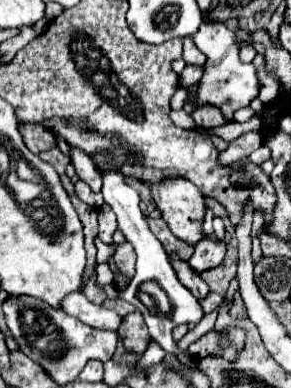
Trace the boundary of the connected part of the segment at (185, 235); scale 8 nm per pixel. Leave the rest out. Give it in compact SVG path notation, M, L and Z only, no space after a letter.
M169 178L167 182L153 184L151 194L161 218L177 238L191 246L205 238L203 220L207 206L205 196L197 186L185 178Z

